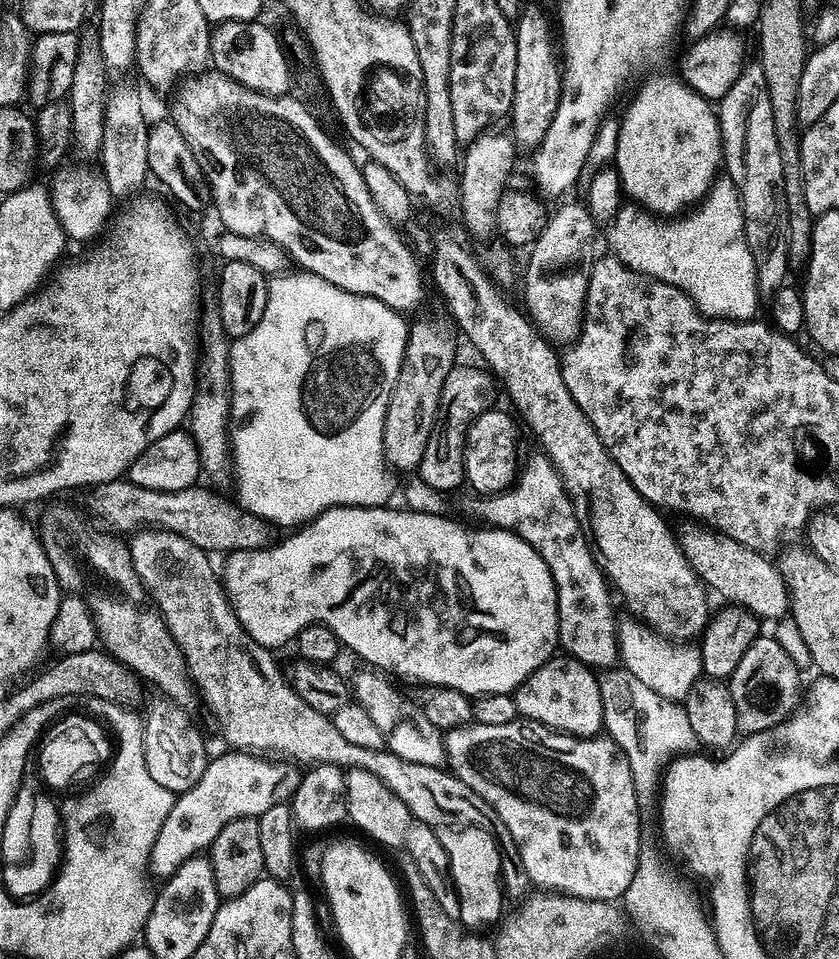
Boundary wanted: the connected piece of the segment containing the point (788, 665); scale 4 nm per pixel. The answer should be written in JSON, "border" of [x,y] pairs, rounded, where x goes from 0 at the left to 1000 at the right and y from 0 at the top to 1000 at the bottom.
{"border":[[[921,662],[903,663],[868,707],[871,727],[875,728],[878,764],[884,767],[907,764],[938,751],[952,737],[956,728],[954,701],[952,693]]]}

